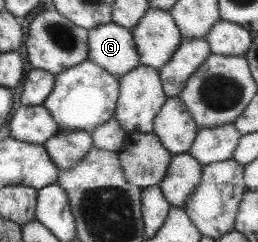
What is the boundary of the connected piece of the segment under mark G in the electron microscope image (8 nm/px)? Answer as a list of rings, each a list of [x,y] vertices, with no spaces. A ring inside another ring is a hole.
[[[113,22],[87,31],[87,59],[117,79],[139,65],[132,33]]]

